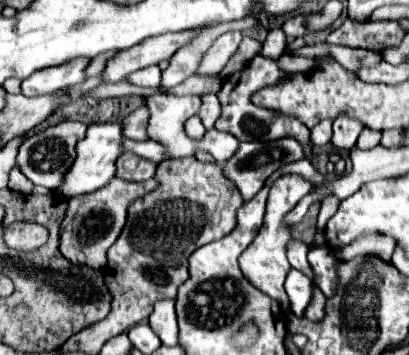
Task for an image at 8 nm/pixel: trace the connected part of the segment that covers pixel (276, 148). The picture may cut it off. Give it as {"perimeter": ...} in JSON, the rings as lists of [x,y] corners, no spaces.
{"perimeter":[[[280,138],[274,142],[240,142],[236,154],[222,164],[222,172],[238,188],[238,192],[242,194],[242,200],[248,202],[260,192],[260,188],[264,186],[264,180],[274,170],[278,170],[282,164],[288,164],[300,158],[304,158],[304,148],[292,138]]]}

